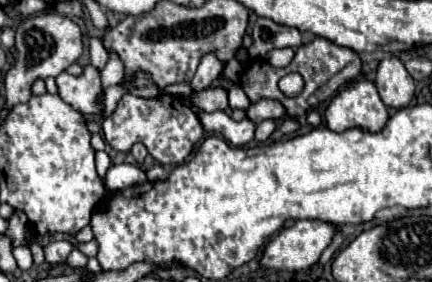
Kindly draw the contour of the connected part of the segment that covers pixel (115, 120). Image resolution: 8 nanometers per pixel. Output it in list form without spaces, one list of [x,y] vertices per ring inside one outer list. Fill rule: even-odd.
[[[124,94],[120,98],[114,114],[110,118],[106,118],[102,124],[104,140],[114,150],[120,150],[120,152],[128,152],[132,148],[132,144],[142,142],[148,148],[150,156],[154,160],[158,160],[160,164],[164,164],[164,166],[182,164],[204,132],[202,132],[198,118],[186,106],[182,106],[182,102],[178,98],[168,96],[166,100],[168,102],[164,102],[162,98],[146,100],[146,98],[140,98],[134,94]]]

